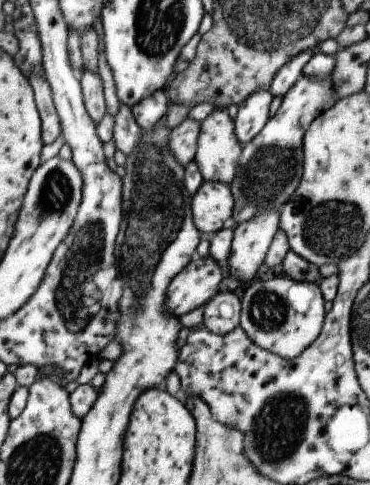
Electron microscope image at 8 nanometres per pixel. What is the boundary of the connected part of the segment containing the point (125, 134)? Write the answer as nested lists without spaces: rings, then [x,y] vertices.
[[[120,103],[114,118],[113,140],[115,148],[123,151],[127,156],[140,140],[142,129],[137,125],[133,110],[127,104]]]

